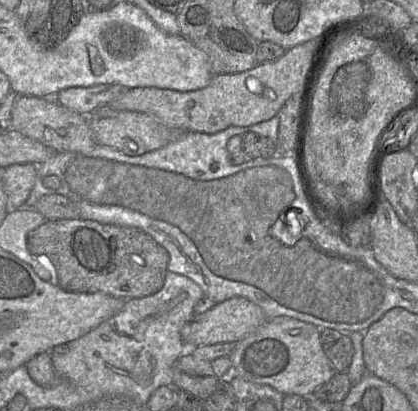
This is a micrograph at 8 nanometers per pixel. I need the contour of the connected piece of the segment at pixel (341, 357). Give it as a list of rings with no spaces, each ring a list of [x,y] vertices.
[[[334,329],[320,330],[321,344],[335,373],[347,373],[354,354],[354,347],[349,336]]]

